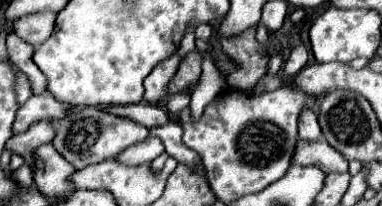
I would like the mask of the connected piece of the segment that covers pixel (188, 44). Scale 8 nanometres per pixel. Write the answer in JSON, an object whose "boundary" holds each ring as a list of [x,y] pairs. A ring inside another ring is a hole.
{"boundary":[[[189,28],[187,30],[187,34],[185,34],[185,38],[181,40],[181,48],[179,48],[179,58],[183,60],[189,52],[193,52],[195,50],[195,36],[193,36],[193,28]]]}

